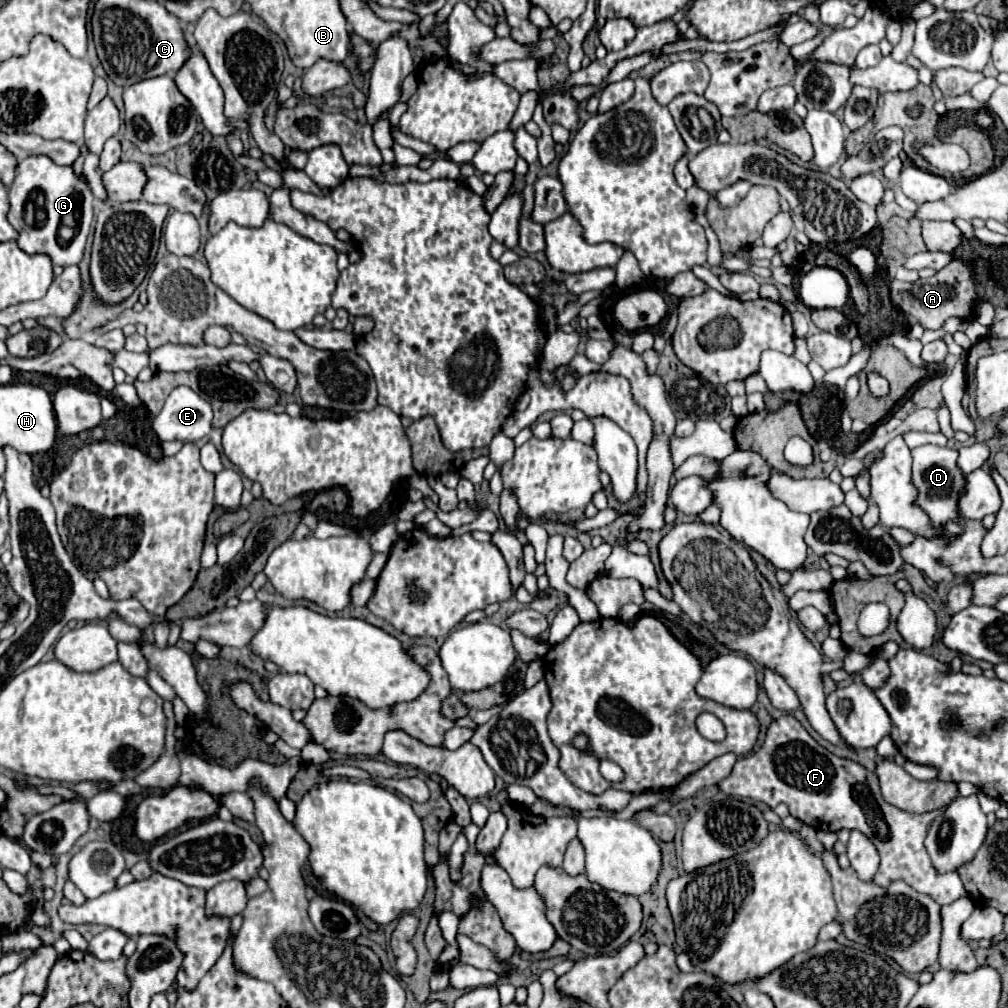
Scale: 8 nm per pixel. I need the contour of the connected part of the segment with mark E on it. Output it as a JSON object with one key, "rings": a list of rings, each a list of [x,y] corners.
{"rings":[[[187,386],[175,388],[151,422],[161,440],[197,442],[213,430],[213,408]]]}

